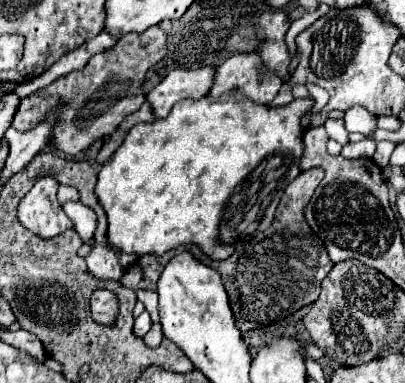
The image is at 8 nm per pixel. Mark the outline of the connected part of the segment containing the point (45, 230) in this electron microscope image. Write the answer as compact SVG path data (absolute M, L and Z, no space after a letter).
M50 175L42 177L18 205L20 223L42 239L50 239L72 227L72 221L56 199L56 191L58 181Z

